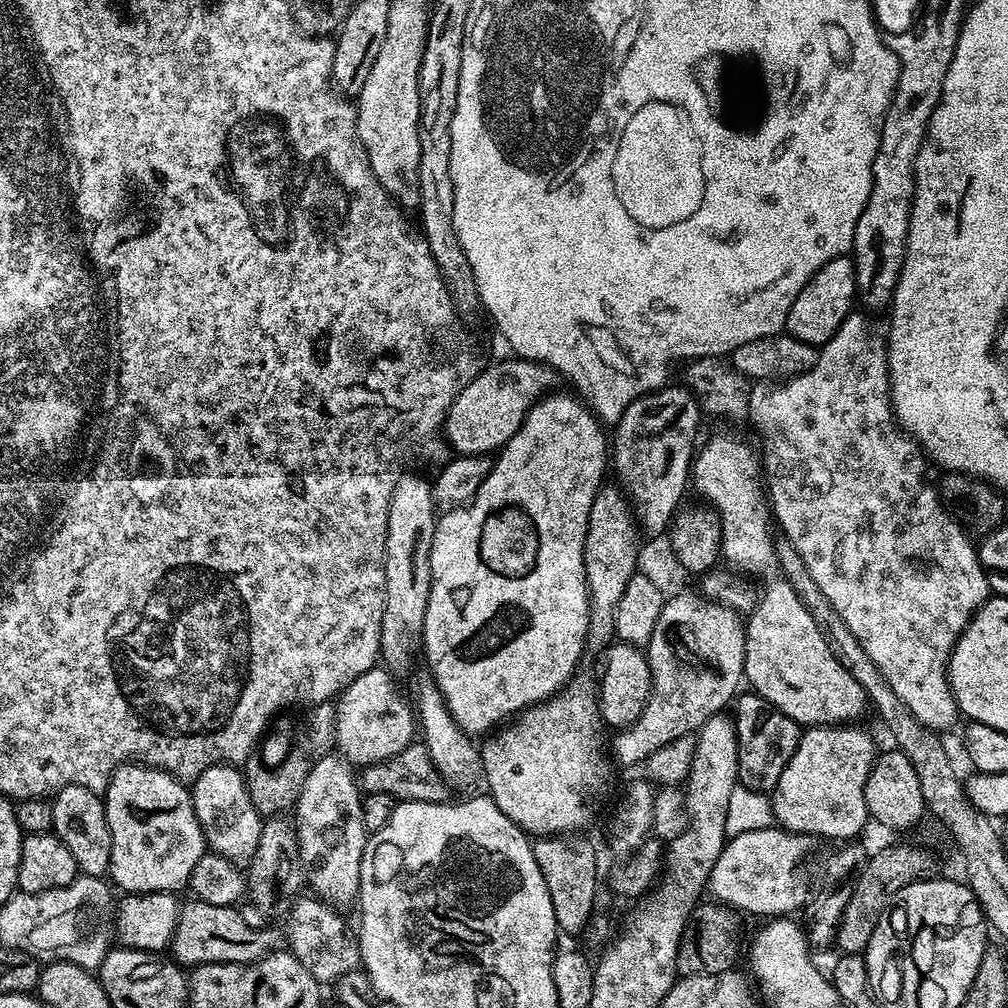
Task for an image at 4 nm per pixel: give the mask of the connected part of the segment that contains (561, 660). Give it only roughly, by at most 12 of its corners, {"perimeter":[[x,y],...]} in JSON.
{"perimeter":[[545,395],[437,519],[427,671],[469,734],[590,640],[610,440]]}

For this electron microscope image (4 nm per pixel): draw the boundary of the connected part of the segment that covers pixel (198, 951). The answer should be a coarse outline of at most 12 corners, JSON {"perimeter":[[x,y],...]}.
{"perimeter":[[189,899],[170,952],[181,965],[253,964],[283,949],[275,926]]}

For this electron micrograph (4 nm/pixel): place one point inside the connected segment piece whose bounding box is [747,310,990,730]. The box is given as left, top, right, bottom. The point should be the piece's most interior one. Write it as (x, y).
(845, 482)

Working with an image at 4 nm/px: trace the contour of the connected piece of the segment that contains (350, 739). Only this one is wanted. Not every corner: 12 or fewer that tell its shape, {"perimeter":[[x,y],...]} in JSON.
{"perimeter":[[384,666],[339,693],[336,748],[389,760],[418,723]]}

